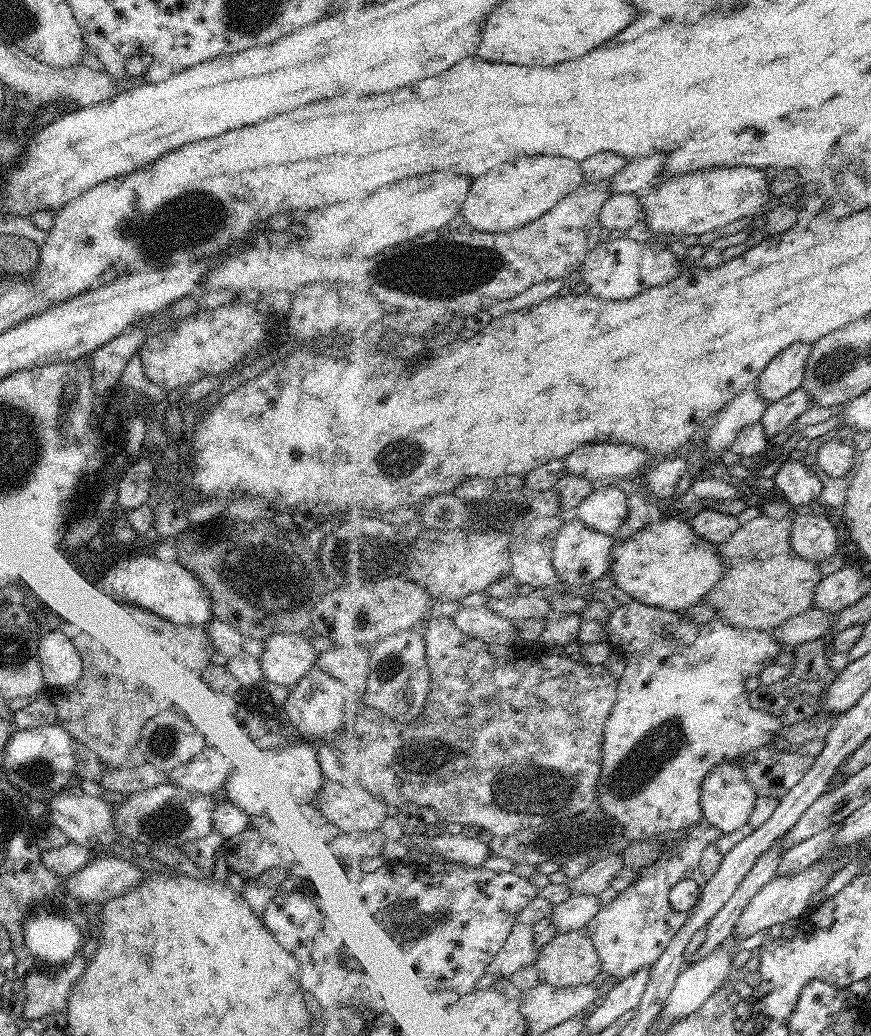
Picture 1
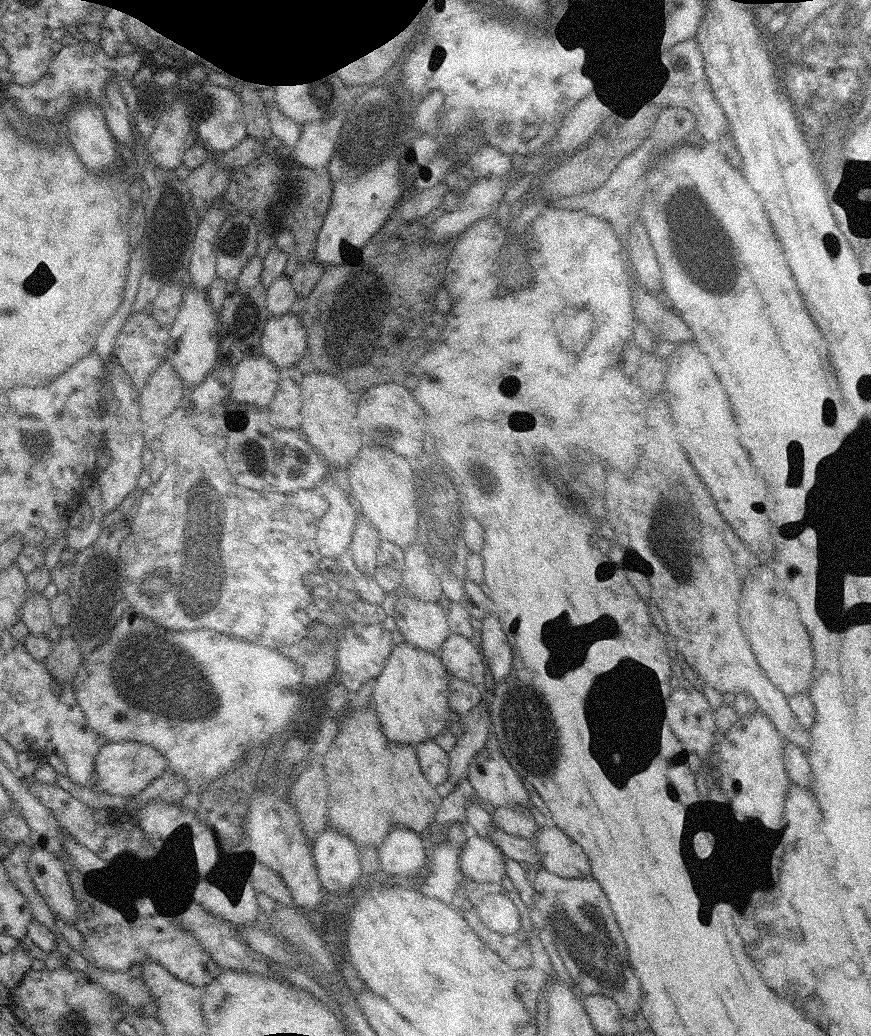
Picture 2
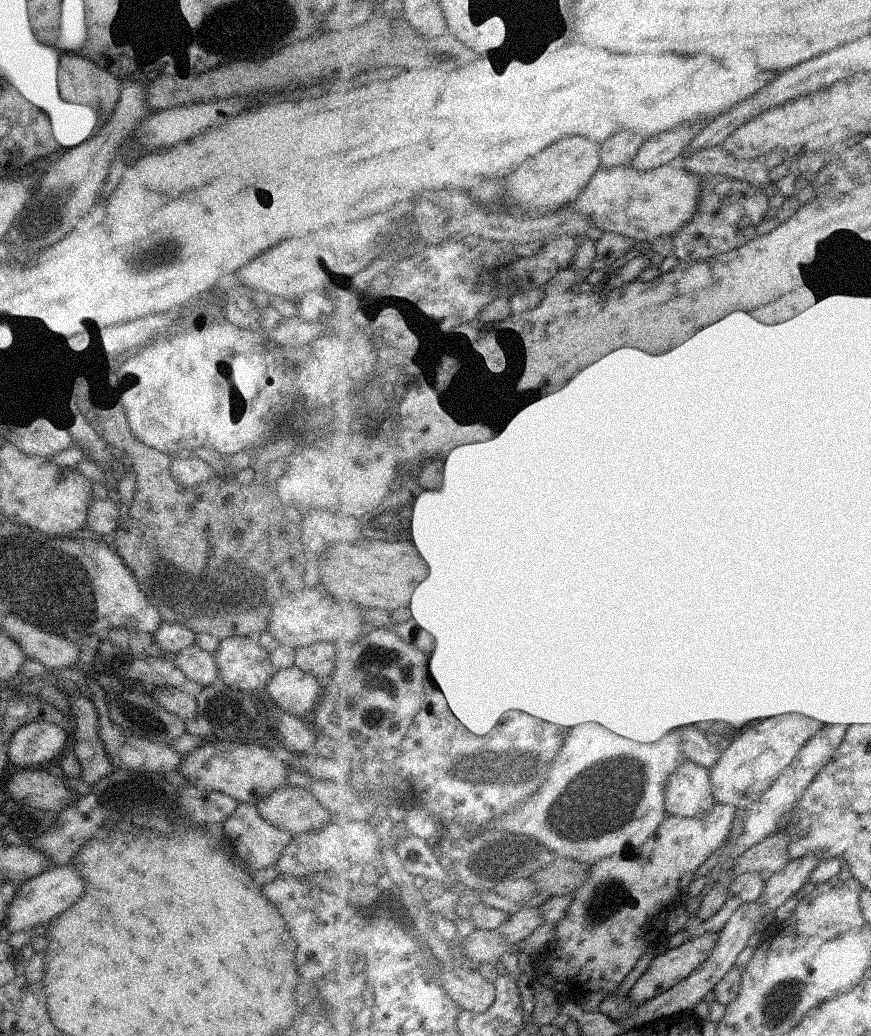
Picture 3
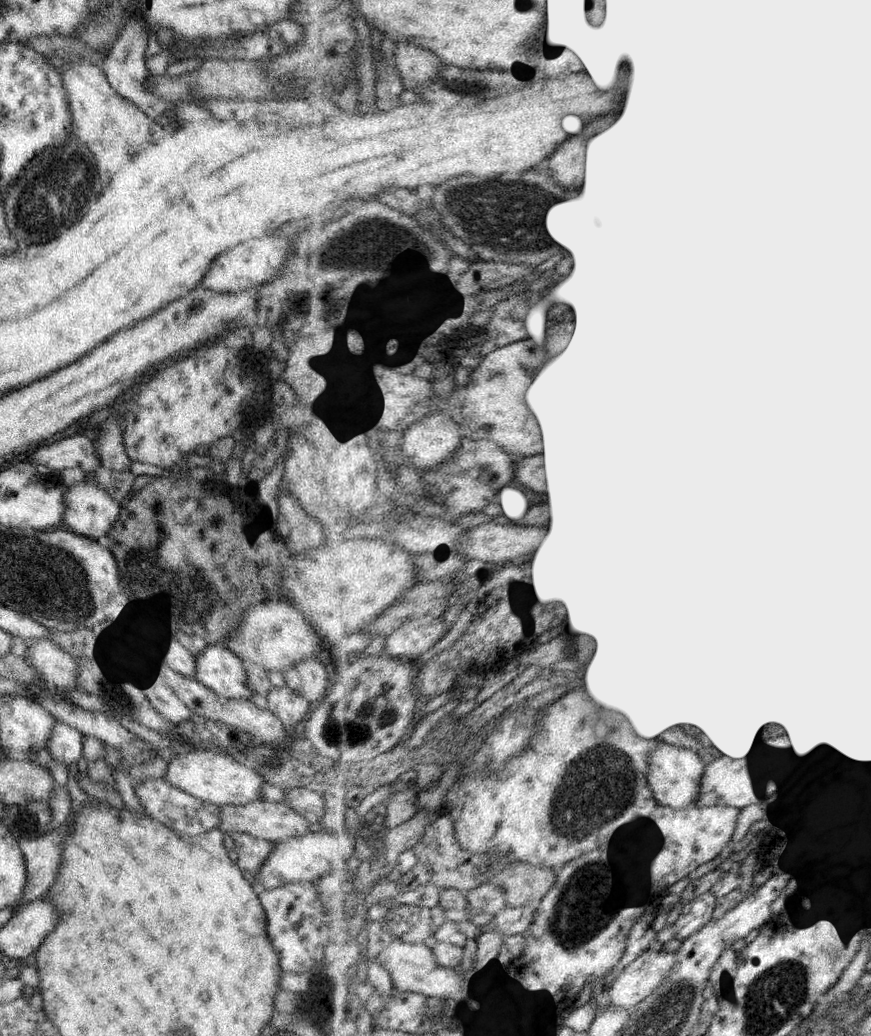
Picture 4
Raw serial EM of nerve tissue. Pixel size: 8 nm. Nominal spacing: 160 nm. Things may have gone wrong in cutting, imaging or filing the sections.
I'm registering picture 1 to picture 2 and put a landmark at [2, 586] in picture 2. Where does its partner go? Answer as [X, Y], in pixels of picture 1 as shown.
[536, 934]

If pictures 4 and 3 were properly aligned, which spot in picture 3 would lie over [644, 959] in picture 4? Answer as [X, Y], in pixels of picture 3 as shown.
[651, 959]

